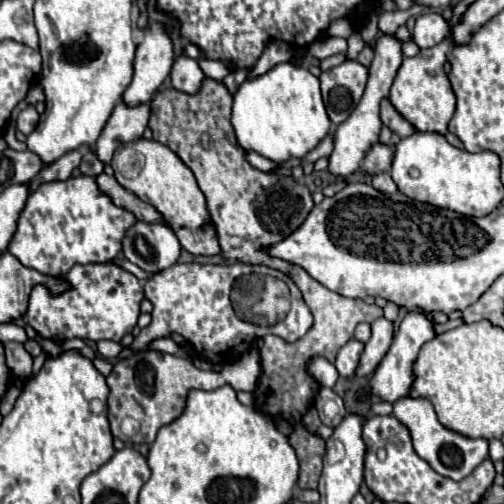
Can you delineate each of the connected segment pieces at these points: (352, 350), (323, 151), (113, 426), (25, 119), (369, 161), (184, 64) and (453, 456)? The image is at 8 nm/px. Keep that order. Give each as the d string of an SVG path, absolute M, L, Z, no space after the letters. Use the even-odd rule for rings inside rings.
M350 340L348 344L342 346L342 350L338 352L336 362L334 362L334 366L342 378L354 378L354 368L358 366L362 350L364 350L364 344L360 340Z
M330 132L318 145L314 148L314 152L310 152L310 156L304 158L304 162L316 162L322 156L329 156L333 150L334 135Z
M148 350L142 354L132 354L118 364L114 364L112 374L106 378L110 386L108 396L108 422L114 438L120 438L122 442L130 444L152 444L158 430L170 422L174 422L178 416L182 416L186 408L186 398L192 388L198 390L216 390L226 384L226 378L218 372L204 372L198 370L190 360ZM130 416L140 422L140 432L132 438L126 438L120 432L120 422Z
M28 106L28 108L24 108L24 110L18 114L18 118L16 118L16 128L18 128L22 134L28 136L28 134L36 128L38 120L40 120L40 116L38 116L36 108L34 108L34 106Z
M376 142L364 156L364 166L362 170L368 174L378 174L378 172L388 172L394 160L394 148L386 146L382 142Z
M178 56L174 60L174 66L172 66L172 72L170 72L170 78L172 78L172 86L182 90L182 92L198 92L202 80L204 80L204 74L198 66L196 60L188 58L188 56Z
M400 398L394 402L394 416L408 428L414 450L416 454L426 460L438 474L452 478L452 480L462 480L466 478L486 456L488 456L488 440L484 438L466 438L446 426L442 426L436 418L436 412L430 404L428 398Z

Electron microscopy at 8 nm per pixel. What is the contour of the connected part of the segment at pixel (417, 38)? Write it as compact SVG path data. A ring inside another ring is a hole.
M428 12L428 14L422 14L416 18L412 40L420 48L430 48L430 46L436 46L438 42L442 42L448 32L450 32L448 22L438 12Z

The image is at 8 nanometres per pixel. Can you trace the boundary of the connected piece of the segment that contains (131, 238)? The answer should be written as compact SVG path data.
M136 222L122 240L126 260L134 262L148 274L156 274L172 266L180 256L180 242L166 224Z

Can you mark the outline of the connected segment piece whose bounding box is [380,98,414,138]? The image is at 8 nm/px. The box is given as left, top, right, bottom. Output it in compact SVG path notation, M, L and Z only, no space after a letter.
M384 98L380 102L380 118L382 118L382 124L386 124L400 138L406 138L406 136L410 136L414 132L414 128L410 128L410 124L394 110L394 106L390 104L388 98Z

